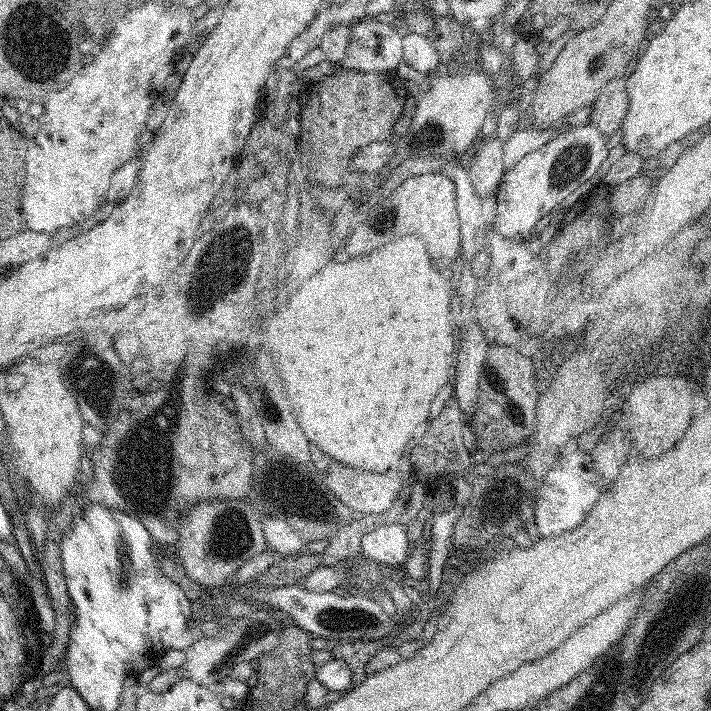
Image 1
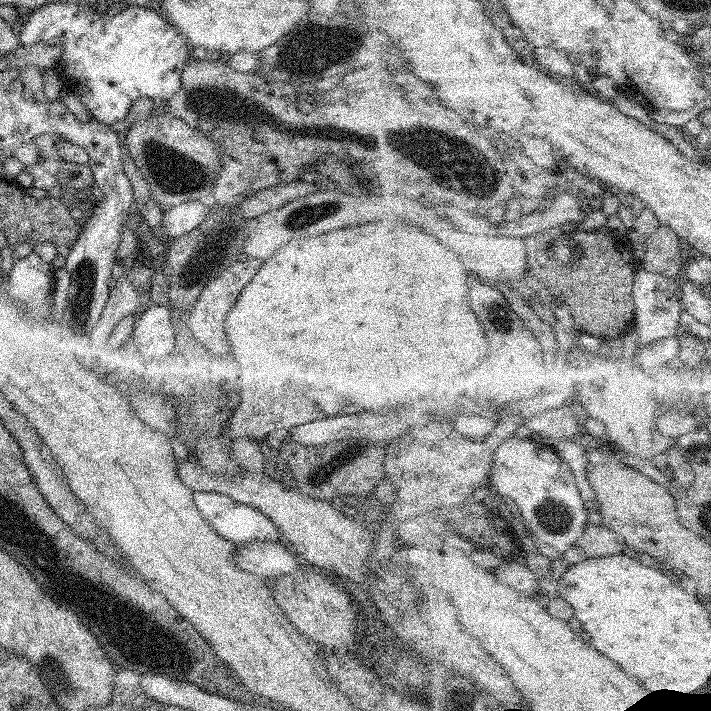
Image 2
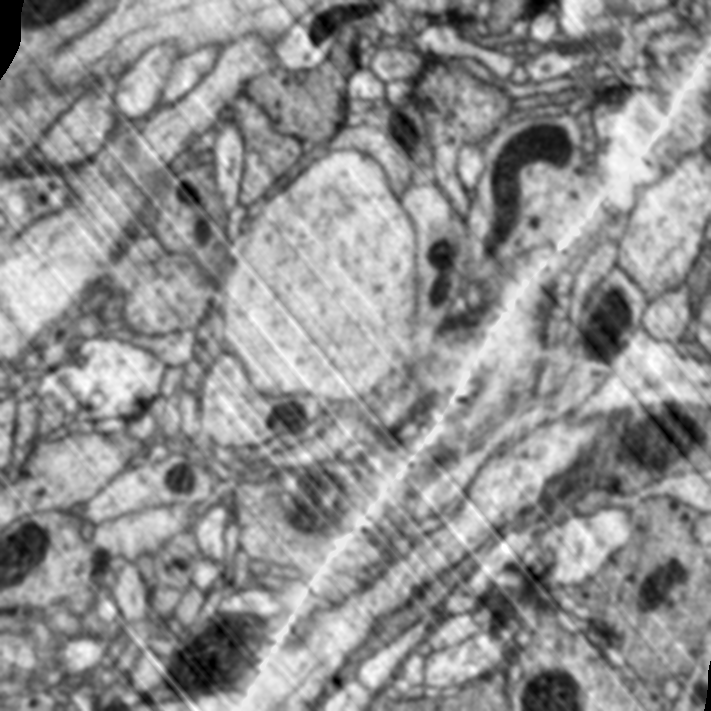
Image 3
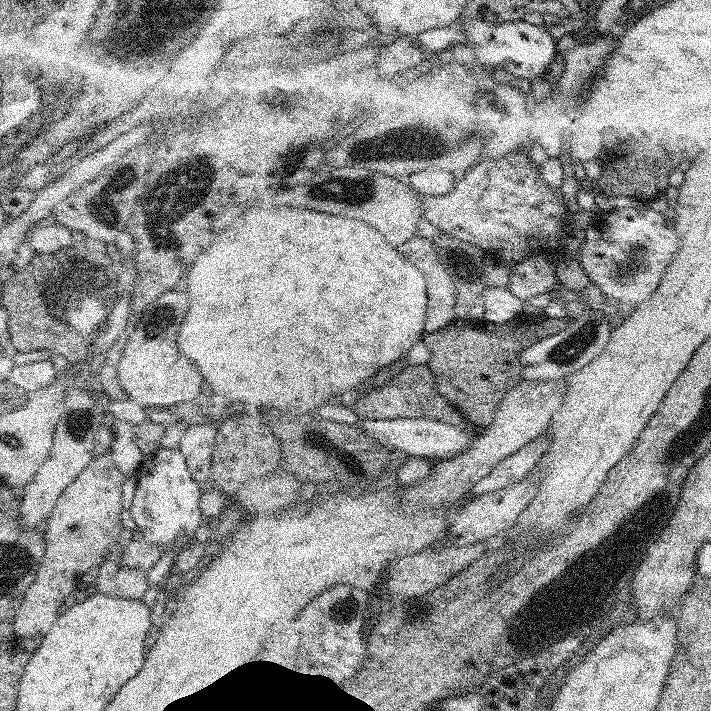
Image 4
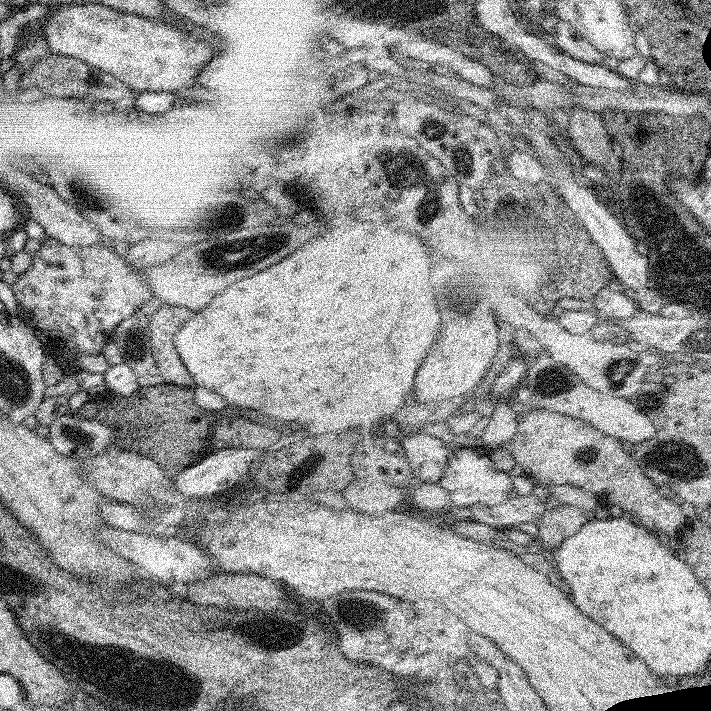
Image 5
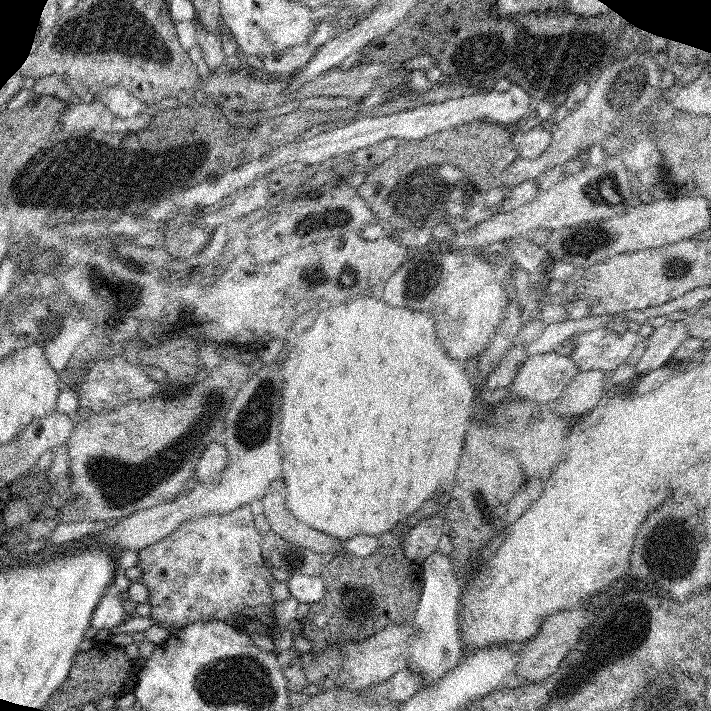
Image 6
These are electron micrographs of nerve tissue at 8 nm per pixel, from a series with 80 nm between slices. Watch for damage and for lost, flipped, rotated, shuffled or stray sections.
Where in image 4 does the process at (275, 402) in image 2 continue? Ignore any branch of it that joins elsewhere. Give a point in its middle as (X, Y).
(412, 396)

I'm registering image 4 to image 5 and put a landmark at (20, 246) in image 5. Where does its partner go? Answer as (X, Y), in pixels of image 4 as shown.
(549, 153)

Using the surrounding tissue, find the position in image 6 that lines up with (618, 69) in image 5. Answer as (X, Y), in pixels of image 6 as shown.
(340, 32)

